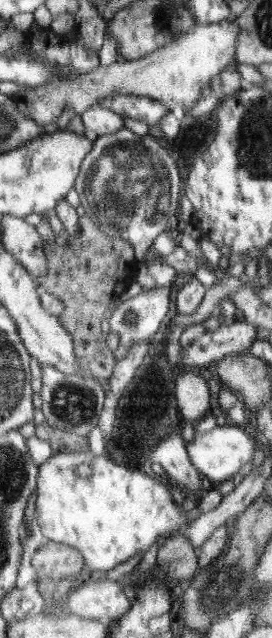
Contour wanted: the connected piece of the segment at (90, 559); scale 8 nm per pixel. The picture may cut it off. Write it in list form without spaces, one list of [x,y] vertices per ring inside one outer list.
[[[67,450],[54,453],[39,466],[37,488],[35,517],[40,532],[49,540],[80,550],[87,570],[93,574],[112,570],[136,553],[145,554],[154,542],[160,540],[164,544],[168,534],[172,537],[172,528],[184,522],[178,504],[172,502],[172,494],[157,476],[128,470],[105,454]]]

